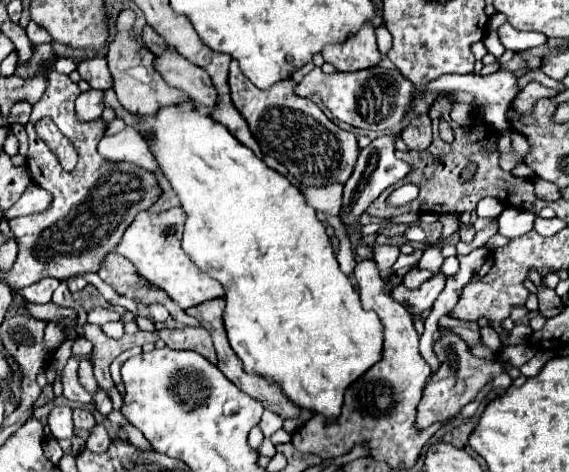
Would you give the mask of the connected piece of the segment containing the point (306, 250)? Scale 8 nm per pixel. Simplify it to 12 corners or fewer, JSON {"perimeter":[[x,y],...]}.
{"perimeter":[[187,103],[139,117],[249,375],[337,419],[377,313],[297,187]]}

